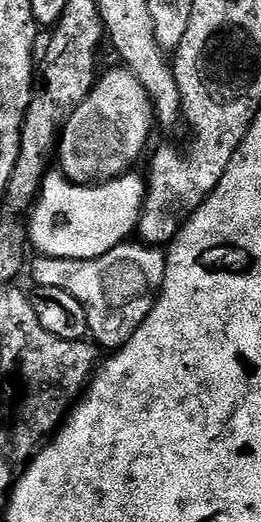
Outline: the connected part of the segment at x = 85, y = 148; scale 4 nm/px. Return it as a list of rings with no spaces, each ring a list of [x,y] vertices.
[[[124,65],[100,76],[93,91],[71,113],[67,125],[61,131],[59,167],[65,177],[76,183],[96,185],[106,179],[128,175],[141,159],[149,134],[155,128],[153,98],[139,77]]]

